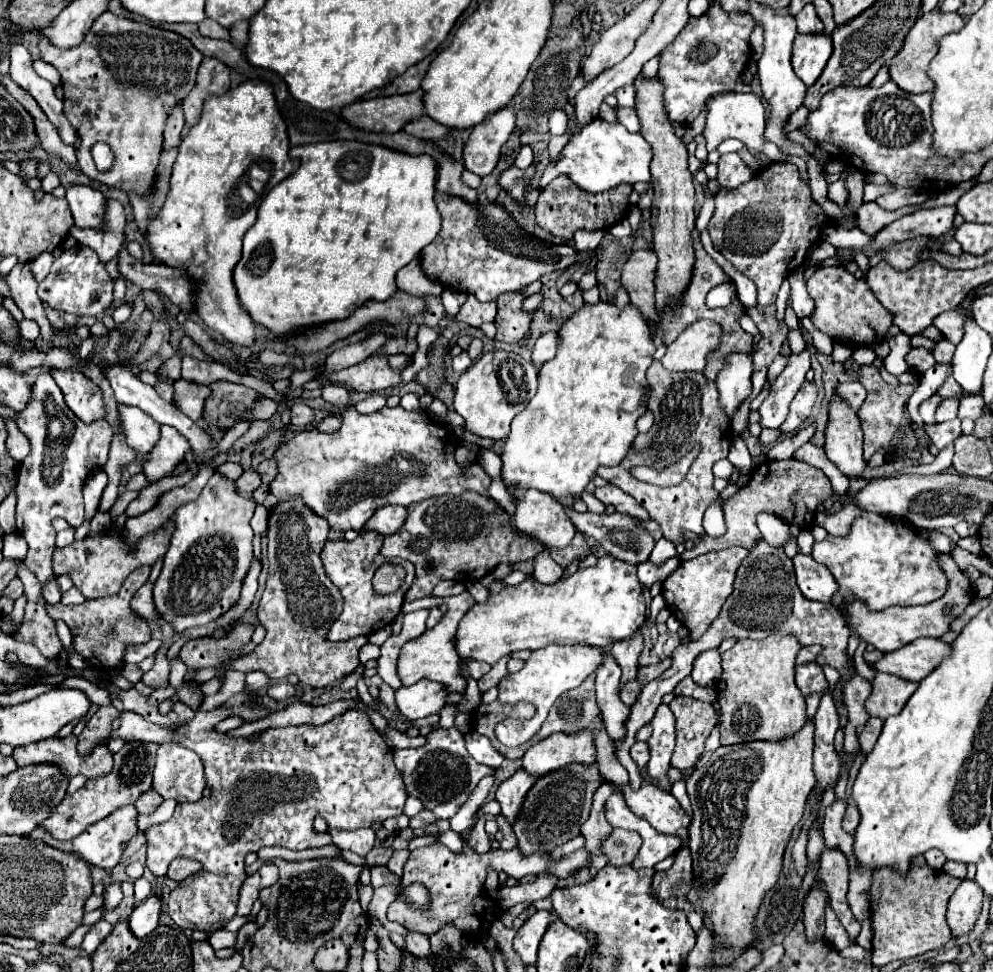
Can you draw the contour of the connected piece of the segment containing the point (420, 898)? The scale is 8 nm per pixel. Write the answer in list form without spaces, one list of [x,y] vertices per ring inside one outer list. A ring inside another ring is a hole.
[[[410,885],[406,891],[402,891],[402,887],[400,887],[400,895],[398,895],[398,897],[408,899],[408,903],[418,909],[418,907],[424,907],[424,905],[426,905],[426,901],[428,901],[428,891],[426,891],[422,885]]]

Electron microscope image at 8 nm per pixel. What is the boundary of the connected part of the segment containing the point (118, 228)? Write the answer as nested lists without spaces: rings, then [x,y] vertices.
[[[108,201],[106,205],[106,231],[94,229],[77,229],[76,226],[69,230],[78,243],[94,249],[102,263],[112,261],[118,255],[118,249],[124,241],[124,207],[118,201]]]

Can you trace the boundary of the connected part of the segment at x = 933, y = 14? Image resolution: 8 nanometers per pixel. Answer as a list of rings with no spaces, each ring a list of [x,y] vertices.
[[[938,9],[922,15],[914,27],[910,29],[910,33],[906,35],[906,41],[902,45],[902,51],[898,51],[890,63],[888,63],[888,71],[890,71],[890,79],[904,89],[906,93],[928,93],[934,89],[934,83],[928,79],[926,75],[926,65],[930,63],[930,59],[938,53],[938,41],[954,31],[960,31],[964,27],[964,19],[958,13],[940,13]]]

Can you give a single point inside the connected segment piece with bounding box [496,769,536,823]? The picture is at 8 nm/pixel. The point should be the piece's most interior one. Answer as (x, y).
(511, 793)

